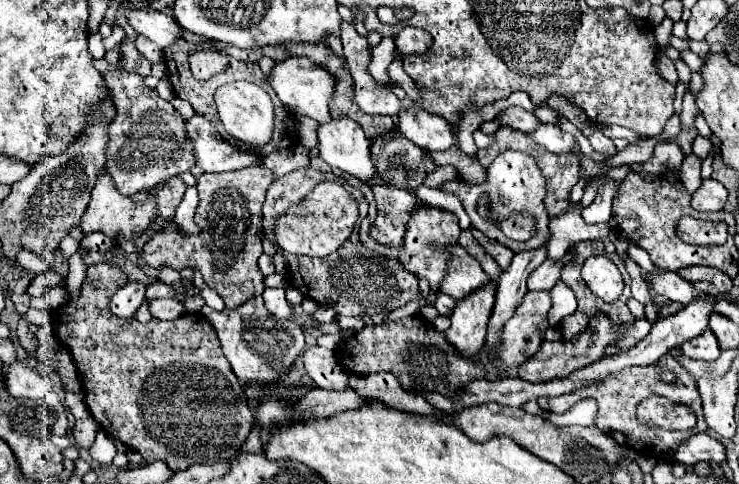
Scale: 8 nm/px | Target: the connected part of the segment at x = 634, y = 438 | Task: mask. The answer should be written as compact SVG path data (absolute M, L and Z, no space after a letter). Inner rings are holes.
M661 358L657 364L651 364L651 366L633 366L633 368L625 368L621 372L615 372L611 376L607 376L605 380L601 380L599 384L593 384L593 386L585 386L585 388L579 388L577 392L571 392L571 394L563 394L563 396L557 396L557 398L539 398L539 406L547 412L555 412L555 414L565 414L567 410L571 410L573 404L577 404L579 400L583 398L595 398L597 400L597 418L595 418L595 426L601 428L605 434L613 436L619 444L623 446L629 446L633 450L637 450L639 454L643 456L663 456L663 454L671 454L673 448L677 448L677 444L685 442L689 438L689 432L669 432L669 430L661 430L661 428L643 428L643 424L637 422L635 418L635 410L637 410L637 404L643 400L643 398L649 398L649 396L665 396L669 400L673 400L675 404L687 404L695 416L697 416L697 426L691 430L691 434L697 434L697 432L709 432L705 420L703 420L703 410L701 410L701 398L699 398L699 392L697 392L697 386L693 384L689 372L679 366L675 360L671 358ZM661 370L673 370L677 374L677 384L663 384L659 382L659 376L657 372Z

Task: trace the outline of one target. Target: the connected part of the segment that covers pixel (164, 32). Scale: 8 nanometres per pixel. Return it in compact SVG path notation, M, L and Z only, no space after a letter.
M127 10L125 20L137 34L153 40L159 48L171 46L181 36L179 34L179 24L173 18L169 18L161 12Z

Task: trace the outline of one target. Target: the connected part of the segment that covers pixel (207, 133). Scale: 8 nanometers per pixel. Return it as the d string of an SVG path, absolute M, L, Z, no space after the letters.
M193 114L185 120L187 138L193 142L195 164L203 172L231 172L247 166L259 164L259 156L231 146L221 134L211 126L203 114Z

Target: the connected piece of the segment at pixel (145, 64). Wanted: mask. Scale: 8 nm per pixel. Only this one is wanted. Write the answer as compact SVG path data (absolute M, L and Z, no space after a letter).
M125 36L125 40L121 42L121 66L125 70L135 70L141 76L149 76L151 74L151 62L135 48L133 42L135 36Z

